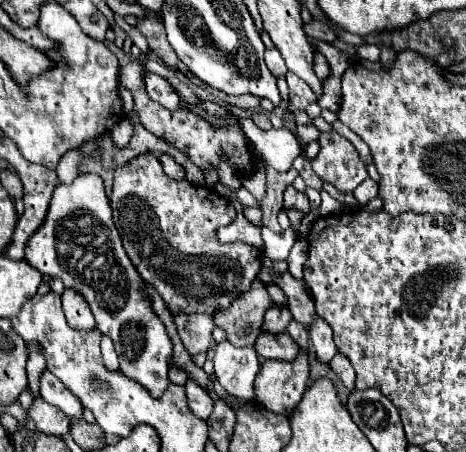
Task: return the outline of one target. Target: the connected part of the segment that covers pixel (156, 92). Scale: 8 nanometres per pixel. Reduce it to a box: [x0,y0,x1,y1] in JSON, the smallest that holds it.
[144,72,180,110]

